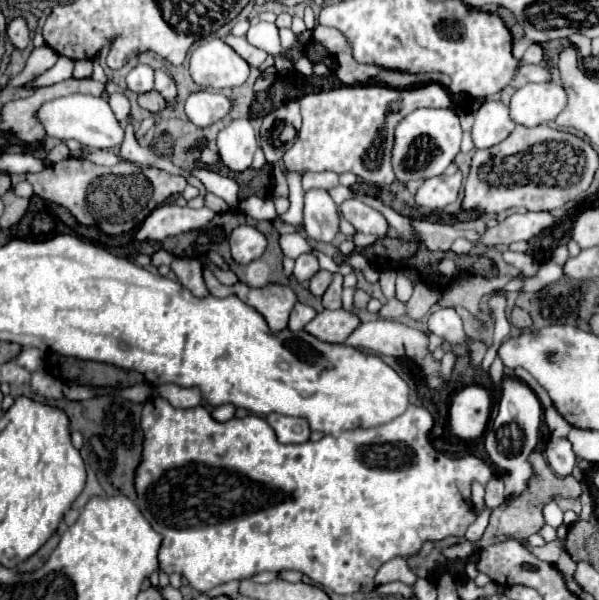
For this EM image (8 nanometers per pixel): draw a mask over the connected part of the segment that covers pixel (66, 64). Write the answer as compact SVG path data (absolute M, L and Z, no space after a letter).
M60 56L60 60L58 60L50 70L46 70L46 72L40 74L40 76L36 76L36 78L34 78L32 82L28 82L24 88L34 90L34 88L42 88L42 86L50 86L50 84L56 84L56 82L62 82L62 80L66 80L66 78L72 76L72 68L74 68L74 60Z

